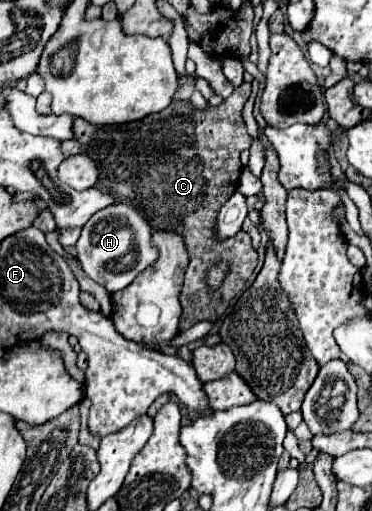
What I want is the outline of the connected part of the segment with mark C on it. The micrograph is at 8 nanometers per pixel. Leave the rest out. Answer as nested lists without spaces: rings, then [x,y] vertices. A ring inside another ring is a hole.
[[[240,84],[232,96],[220,106],[198,110],[196,116],[198,136],[186,134],[194,126],[190,114],[160,112],[136,120],[130,124],[94,126],[82,118],[74,118],[74,138],[80,142],[84,154],[88,154],[98,170],[98,186],[118,196],[118,200],[130,202],[136,210],[150,220],[154,230],[170,230],[184,238],[190,264],[184,276],[182,288],[182,316],[178,330],[184,332],[200,320],[216,322],[228,310],[230,302],[242,294],[242,288],[258,264],[258,254],[252,248],[248,232],[240,230],[236,236],[218,240],[214,234],[216,218],[224,202],[238,188],[240,178],[240,152],[250,148],[252,138],[246,132],[242,120],[242,108],[250,98],[250,84]],[[228,262],[228,274],[220,284],[220,290],[208,292],[206,272],[218,264]]]

